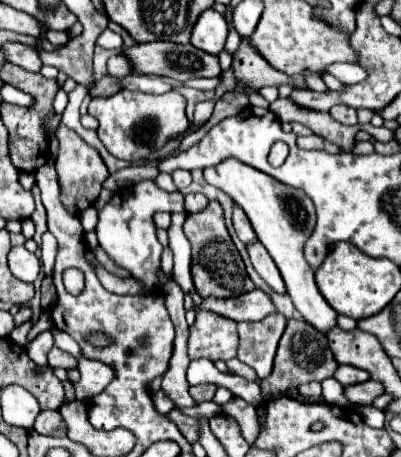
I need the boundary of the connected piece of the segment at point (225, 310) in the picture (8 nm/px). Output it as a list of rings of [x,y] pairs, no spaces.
[[[253,289],[241,297],[203,299],[193,309],[195,311],[213,311],[213,313],[223,315],[233,321],[255,321],[255,319],[263,319],[275,311],[271,299],[259,289]]]

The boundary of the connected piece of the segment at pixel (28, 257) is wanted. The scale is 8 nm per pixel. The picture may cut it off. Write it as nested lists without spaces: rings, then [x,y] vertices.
[[[13,247],[9,253],[9,269],[17,279],[33,283],[39,275],[39,259],[25,247]]]

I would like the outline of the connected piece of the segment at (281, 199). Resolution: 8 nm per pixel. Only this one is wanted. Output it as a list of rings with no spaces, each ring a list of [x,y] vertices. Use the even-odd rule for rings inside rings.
[[[225,159],[217,167],[207,167],[203,175],[207,183],[211,183],[217,189],[223,189],[245,211],[259,241],[265,245],[275,265],[279,267],[295,309],[311,327],[327,335],[327,331],[331,331],[337,325],[337,311],[325,301],[325,297],[317,289],[315,273],[303,257],[303,243],[315,227],[315,209],[309,197],[303,191],[287,187],[277,179],[265,175],[263,171],[257,171],[247,163],[241,163],[239,159]]]

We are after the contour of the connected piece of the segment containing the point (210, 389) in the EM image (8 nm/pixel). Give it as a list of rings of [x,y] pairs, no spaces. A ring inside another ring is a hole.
[[[203,383],[203,385],[189,387],[189,393],[193,395],[193,399],[197,399],[197,403],[211,401],[213,395],[215,395],[215,391],[217,391],[217,385],[213,385],[213,383]]]

